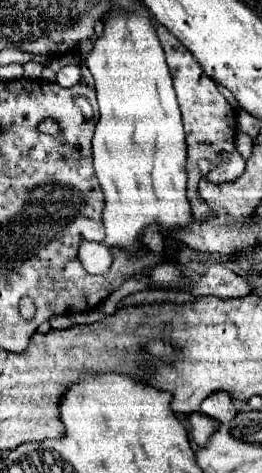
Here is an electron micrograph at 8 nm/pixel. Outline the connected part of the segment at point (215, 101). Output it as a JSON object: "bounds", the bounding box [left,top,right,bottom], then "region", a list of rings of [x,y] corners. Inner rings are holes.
{"bounds":[157,24,245,222],"region":[[[157,24],[157,34],[159,34],[159,40],[161,40],[165,56],[167,56],[167,64],[169,64],[169,70],[173,76],[173,86],[175,86],[177,100],[179,100],[179,108],[183,114],[183,126],[185,126],[185,138],[187,138],[187,174],[189,174],[187,198],[191,204],[191,214],[197,216],[199,222],[205,222],[205,220],[211,220],[213,216],[211,216],[209,206],[205,206],[205,202],[201,202],[201,198],[199,198],[199,192],[197,192],[199,180],[207,178],[215,184],[231,182],[231,180],[239,178],[245,170],[245,160],[235,150],[235,134],[237,134],[235,110],[225,100],[225,96],[217,90],[217,84],[209,76],[205,76],[205,72],[201,70],[201,66],[197,64],[193,54],[189,54],[189,50],[185,50],[185,46],[181,46],[181,42],[177,42],[177,38],[173,38],[173,34],[169,34],[165,30],[165,26]],[[219,152],[227,152],[229,162],[221,162],[217,156]],[[199,160],[213,162],[213,168],[207,174],[201,174]]]}

